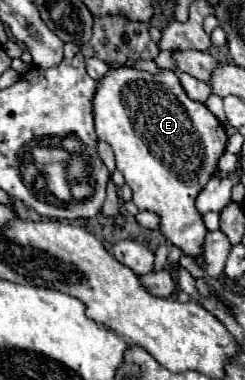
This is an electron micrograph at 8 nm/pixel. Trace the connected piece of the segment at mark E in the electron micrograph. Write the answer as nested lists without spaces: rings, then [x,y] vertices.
[[[119,68],[107,72],[99,82],[93,94],[93,118],[99,140],[111,144],[117,160],[117,168],[123,172],[125,182],[133,190],[133,202],[139,210],[151,210],[161,216],[161,232],[167,242],[179,246],[185,254],[201,262],[201,244],[207,234],[199,212],[193,202],[197,192],[211,180],[217,160],[225,150],[227,134],[223,124],[205,108],[205,104],[191,100],[177,74],[173,70],[159,70],[157,74]]]

